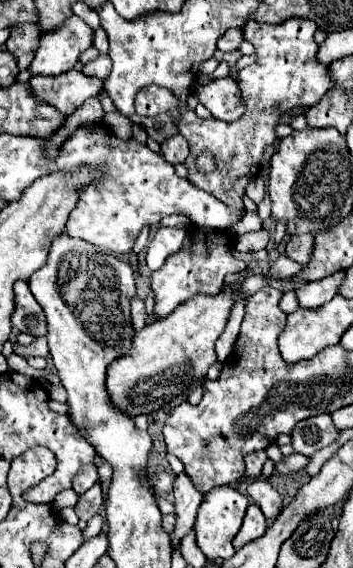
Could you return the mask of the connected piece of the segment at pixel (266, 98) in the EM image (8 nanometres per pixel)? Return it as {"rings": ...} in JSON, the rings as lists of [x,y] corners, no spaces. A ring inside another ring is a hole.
{"rings":[[[250,19],[244,25],[244,37],[250,41],[256,49],[256,61],[238,71],[238,85],[242,91],[242,99],[246,103],[246,115],[234,123],[224,123],[214,117],[200,119],[188,105],[180,105],[176,95],[168,91],[166,87],[144,87],[136,95],[136,113],[144,117],[156,117],[160,113],[168,113],[180,135],[190,145],[190,155],[184,161],[188,169],[188,181],[222,203],[236,207],[238,211],[244,211],[244,195],[246,185],[258,175],[260,159],[270,143],[276,139],[276,125],[280,117],[298,107],[298,105],[316,105],[322,95],[332,89],[332,79],[328,75],[328,67],[316,63],[316,51],[318,45],[314,41],[316,23],[308,19],[288,19],[278,25],[258,23]],[[200,151],[212,151],[216,157],[216,171],[202,175],[194,167],[194,159]]]}

